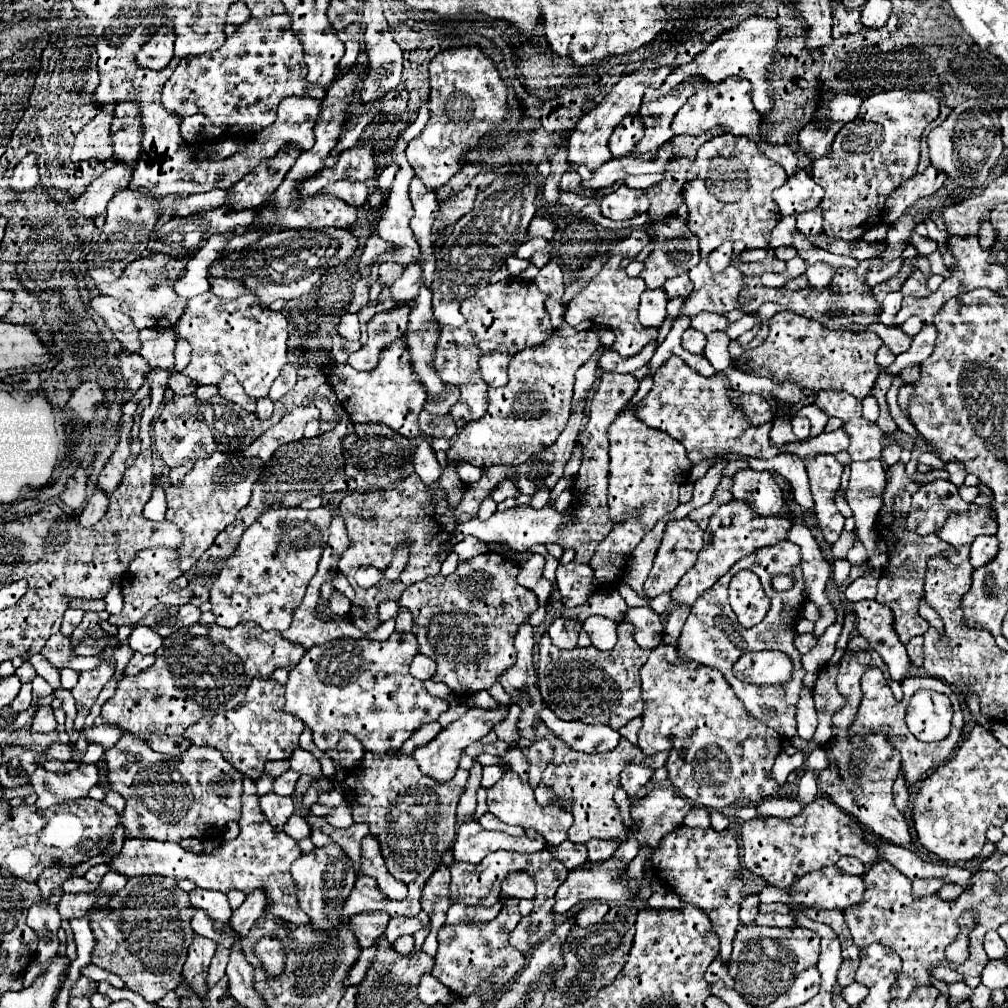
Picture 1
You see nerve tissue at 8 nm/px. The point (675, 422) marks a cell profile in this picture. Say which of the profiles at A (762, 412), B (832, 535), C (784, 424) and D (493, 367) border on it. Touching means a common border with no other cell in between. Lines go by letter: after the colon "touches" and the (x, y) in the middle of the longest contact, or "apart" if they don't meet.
A: touches (743, 412)
B: touches (819, 455)
C: touches (771, 439)
D: apart

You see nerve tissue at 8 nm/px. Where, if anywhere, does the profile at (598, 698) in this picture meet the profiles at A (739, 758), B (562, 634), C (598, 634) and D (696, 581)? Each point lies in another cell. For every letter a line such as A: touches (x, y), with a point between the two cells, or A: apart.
A: touches (640, 683)
B: touches (556, 645)
C: touches (614, 644)
D: apart

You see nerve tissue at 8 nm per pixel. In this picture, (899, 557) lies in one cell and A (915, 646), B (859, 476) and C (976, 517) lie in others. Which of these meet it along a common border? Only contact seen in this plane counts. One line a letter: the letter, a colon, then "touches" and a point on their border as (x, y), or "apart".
A: touches (913, 637)
B: touches (880, 507)
C: touches (944, 540)

